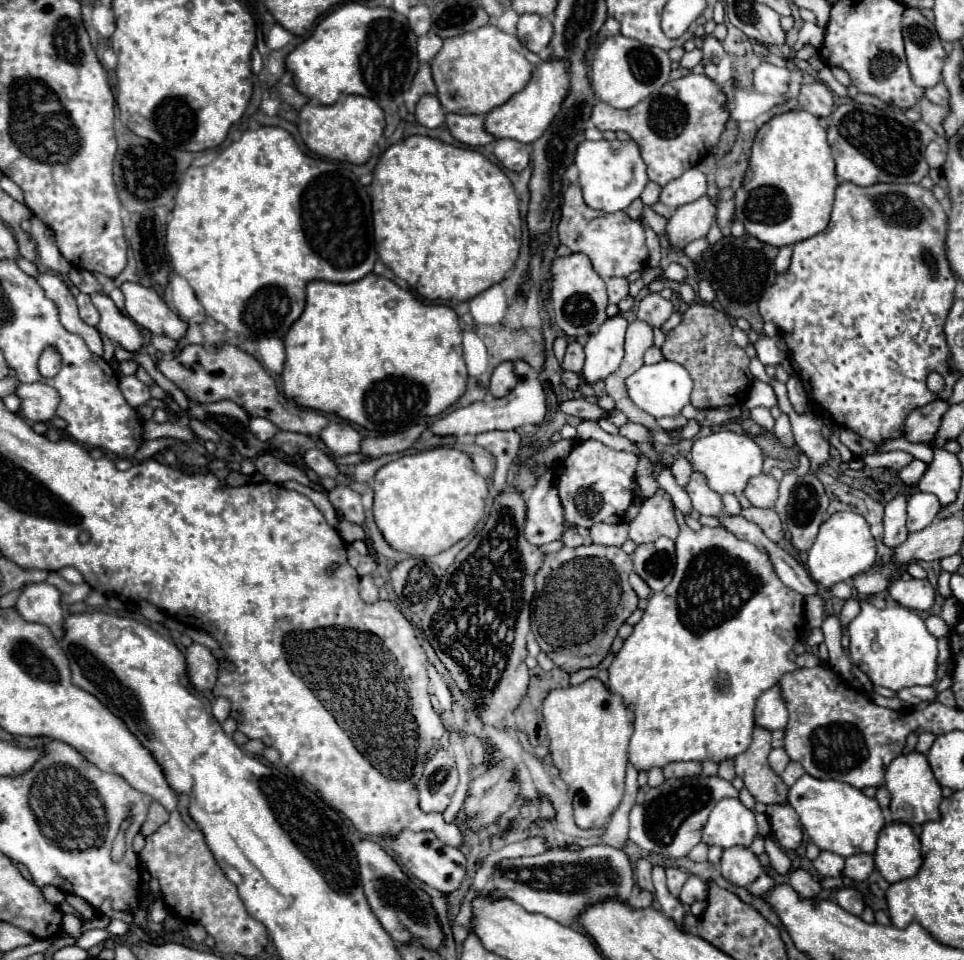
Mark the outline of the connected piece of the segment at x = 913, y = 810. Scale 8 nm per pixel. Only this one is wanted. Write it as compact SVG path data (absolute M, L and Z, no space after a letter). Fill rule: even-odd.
M913 751L909 755L899 755L885 771L885 787L891 793L891 817L895 823L923 825L925 821L939 821L939 803L943 799L937 779L933 779L931 767L925 755Z

